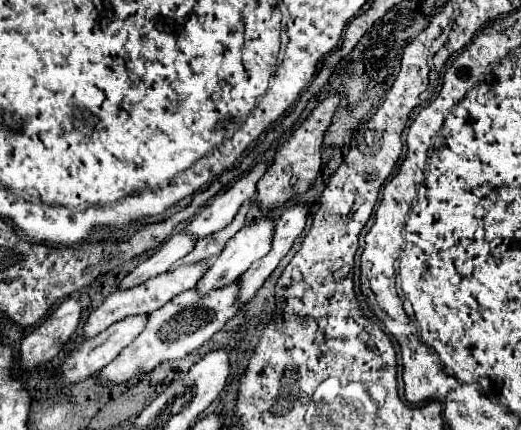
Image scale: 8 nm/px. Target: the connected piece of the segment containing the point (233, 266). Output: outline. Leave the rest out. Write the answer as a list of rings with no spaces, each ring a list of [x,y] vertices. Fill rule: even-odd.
[[[262,216],[262,218],[258,218],[256,222],[252,222],[252,224],[244,226],[244,228],[240,228],[240,230],[230,238],[230,242],[226,244],[226,248],[222,250],[222,254],[212,262],[210,272],[198,282],[196,290],[198,290],[200,294],[206,294],[206,292],[210,292],[210,290],[214,290],[214,288],[222,288],[222,286],[234,282],[236,278],[240,278],[256,260],[260,260],[262,256],[266,256],[266,252],[270,250],[270,244],[272,244],[272,238],[274,238],[274,224],[276,224],[276,222],[274,222],[272,218]]]

